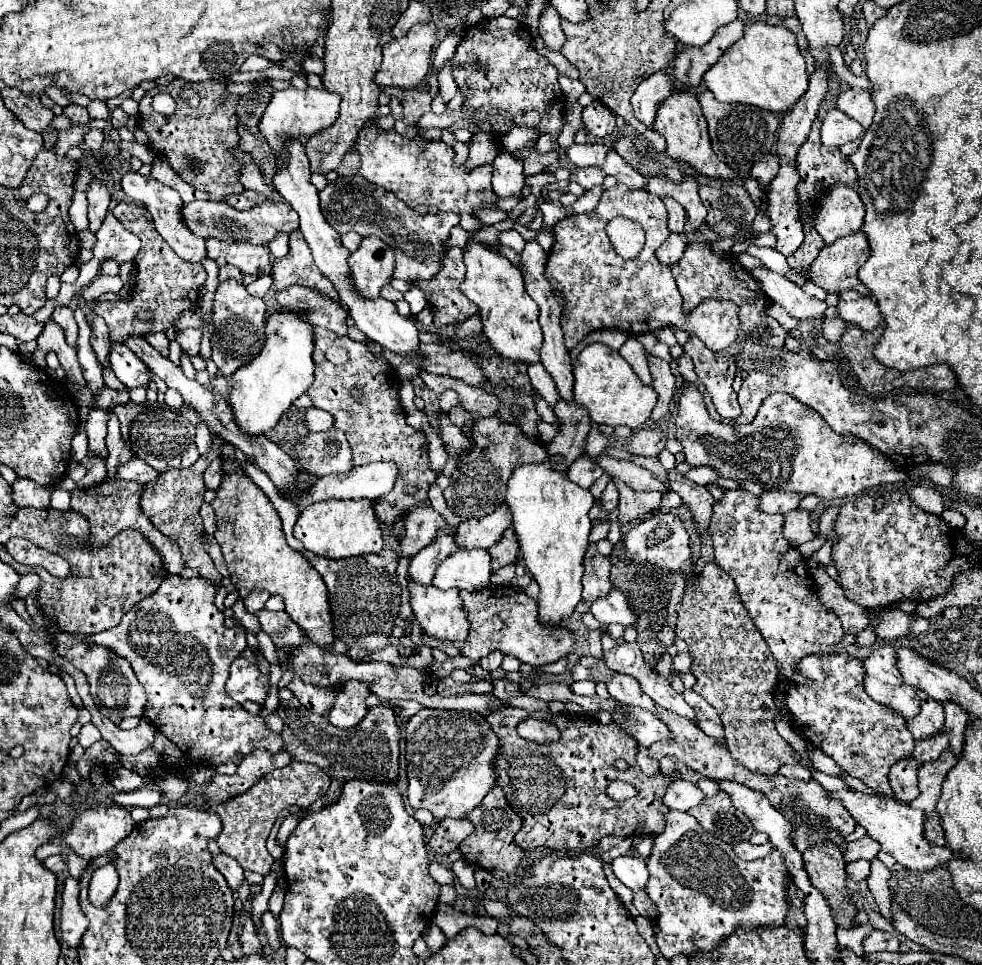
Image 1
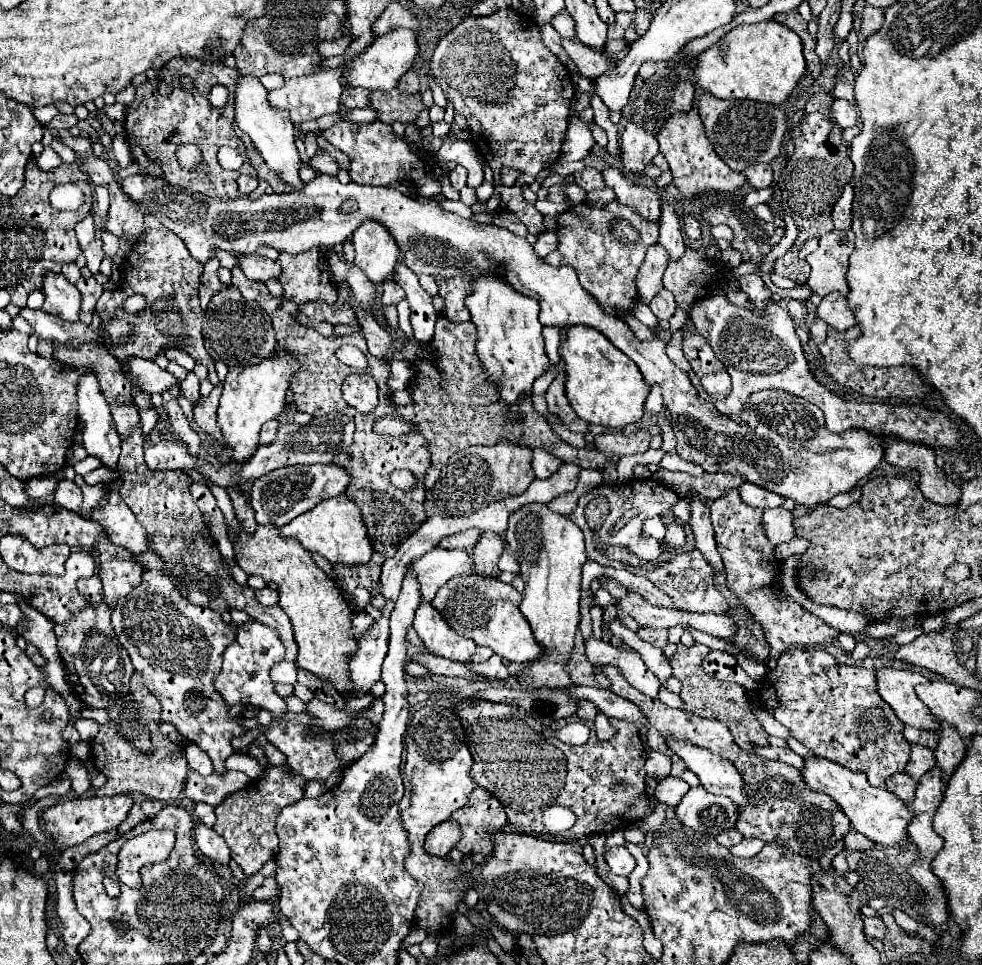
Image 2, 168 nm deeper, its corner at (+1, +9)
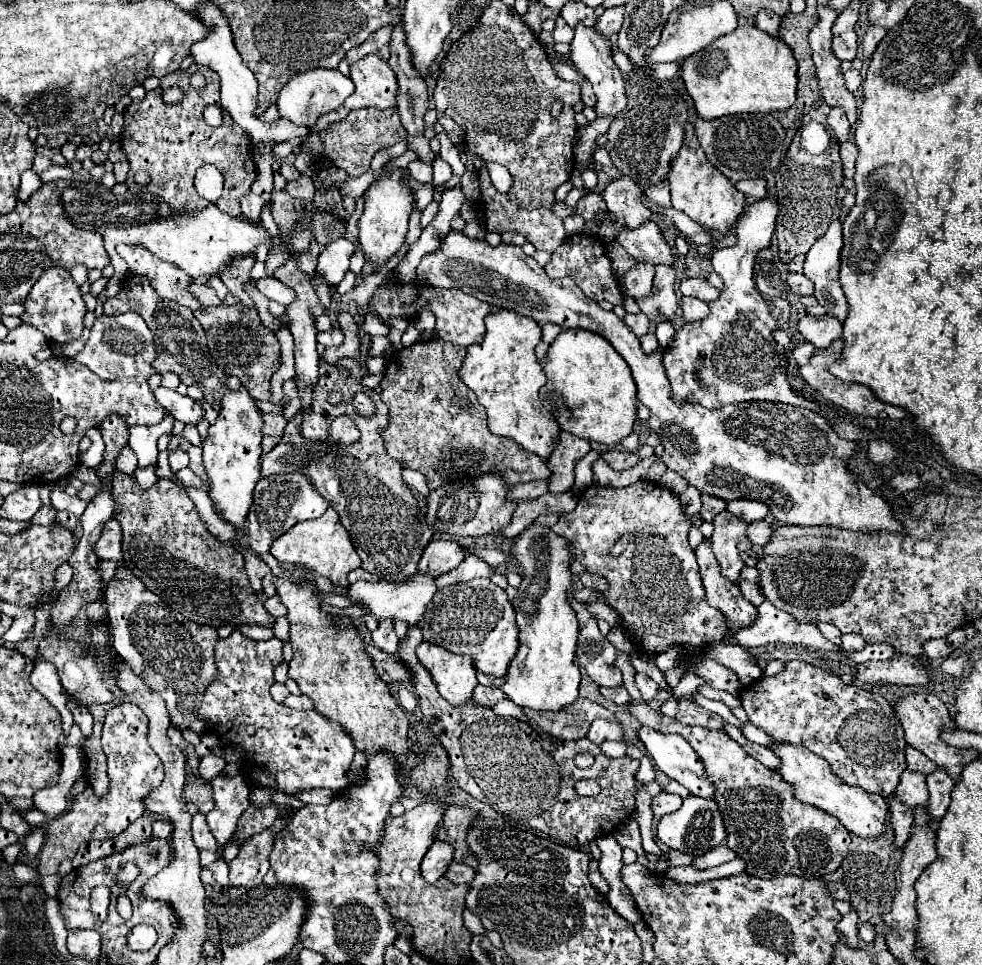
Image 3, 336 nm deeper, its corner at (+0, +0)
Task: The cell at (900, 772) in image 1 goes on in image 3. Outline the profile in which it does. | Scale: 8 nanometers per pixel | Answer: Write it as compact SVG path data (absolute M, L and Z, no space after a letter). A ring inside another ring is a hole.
M891 796L891 802L889 802L889 822L891 822L893 832L895 832L895 842L893 842L893 846L895 846L895 848L903 848L905 842L909 840L909 836L911 836L913 810L909 810L907 806L901 806L901 804L897 802L897 798Z

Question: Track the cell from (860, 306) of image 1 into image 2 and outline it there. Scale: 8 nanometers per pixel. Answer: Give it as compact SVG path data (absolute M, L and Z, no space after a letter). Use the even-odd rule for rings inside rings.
M830 293L822 299L822 303L818 305L818 317L822 317L830 327L838 331L858 325L854 311L848 305L848 299L842 297L840 293Z

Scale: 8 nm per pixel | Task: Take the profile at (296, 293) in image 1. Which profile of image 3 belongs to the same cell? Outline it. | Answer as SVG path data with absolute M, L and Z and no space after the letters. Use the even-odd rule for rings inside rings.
M331 328L331 330L327 330L327 332L317 334L317 342L323 344L325 348L329 348L329 346L341 346L341 342L343 342L343 334L341 334L341 330Z

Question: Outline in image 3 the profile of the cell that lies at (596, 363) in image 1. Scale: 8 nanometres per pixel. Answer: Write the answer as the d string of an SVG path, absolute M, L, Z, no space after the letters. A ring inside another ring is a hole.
M581 328L563 330L549 346L543 370L547 384L539 390L539 398L561 430L607 446L631 434L637 418L637 388L629 366L603 336Z

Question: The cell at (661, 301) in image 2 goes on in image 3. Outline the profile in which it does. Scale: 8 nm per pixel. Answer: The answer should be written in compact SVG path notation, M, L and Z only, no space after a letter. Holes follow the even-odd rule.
M655 266L653 290L649 296L637 300L637 304L641 312L645 312L653 322L671 320L677 310L675 266Z

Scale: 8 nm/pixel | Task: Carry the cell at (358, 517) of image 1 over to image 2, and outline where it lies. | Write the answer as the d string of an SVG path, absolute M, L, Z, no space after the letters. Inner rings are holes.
M346 493L320 501L314 509L302 513L300 517L296 517L288 525L284 525L280 529L280 533L284 537L298 539L308 551L320 553L330 563L346 563L346 565L368 563L374 553L368 531L366 531L366 521L360 513L360 507Z

